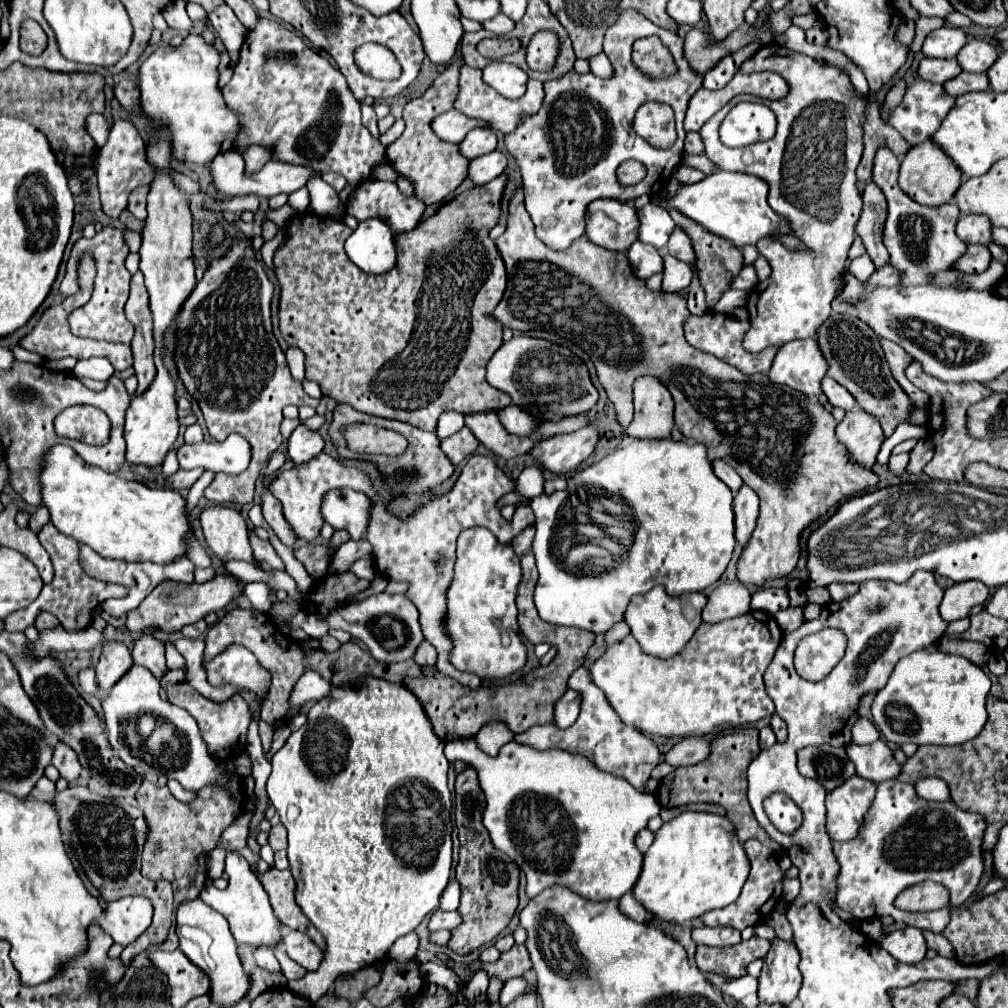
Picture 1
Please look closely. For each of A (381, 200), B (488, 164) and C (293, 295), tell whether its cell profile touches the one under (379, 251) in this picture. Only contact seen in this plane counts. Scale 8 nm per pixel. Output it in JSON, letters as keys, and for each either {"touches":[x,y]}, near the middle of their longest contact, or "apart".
{"A":{"touches":[381,219]},"B":"apart","C":{"touches":[362,269]}}

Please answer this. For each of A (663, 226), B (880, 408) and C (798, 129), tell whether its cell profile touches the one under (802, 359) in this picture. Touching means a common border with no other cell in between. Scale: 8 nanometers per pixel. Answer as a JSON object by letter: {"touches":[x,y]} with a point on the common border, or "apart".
{"A":"apart","B":{"touches":[823,354]},"C":{"touches":[796,339]}}

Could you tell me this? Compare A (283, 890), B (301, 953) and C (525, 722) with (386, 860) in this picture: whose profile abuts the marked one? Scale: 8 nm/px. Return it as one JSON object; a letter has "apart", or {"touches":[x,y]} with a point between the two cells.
{"A":{"touches":[304,913]},"B":{"touches":[319,965]},"C":{"touches":[424,712]}}

